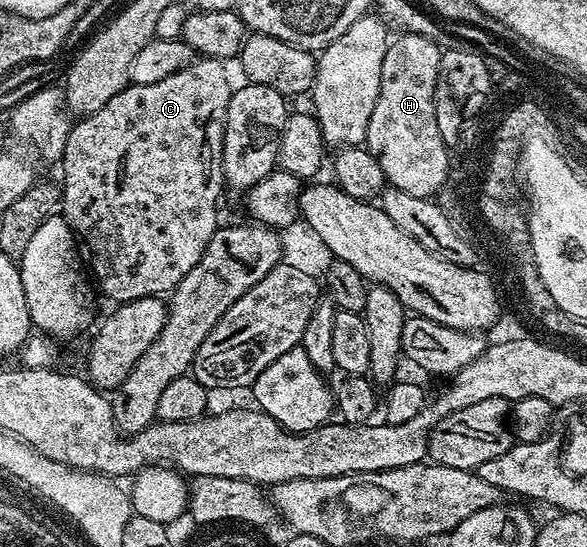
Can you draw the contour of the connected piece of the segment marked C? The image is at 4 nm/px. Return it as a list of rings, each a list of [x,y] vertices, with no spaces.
[[[194,58],[192,63],[183,69],[163,77],[163,81],[155,81],[155,85],[130,85],[124,87],[103,109],[95,113],[78,118],[70,126],[65,151],[59,160],[61,175],[65,183],[60,184],[61,199],[60,214],[64,215],[67,225],[71,225],[74,235],[83,244],[84,254],[87,256],[87,267],[95,280],[95,287],[114,304],[130,303],[139,297],[168,296],[195,265],[199,265],[199,257],[203,257],[203,249],[207,249],[207,241],[211,241],[217,232],[217,202],[221,199],[221,190],[226,190],[225,174],[223,173],[223,137],[225,136],[225,118],[227,105],[231,94],[229,75],[225,72],[226,64],[219,59]]]

